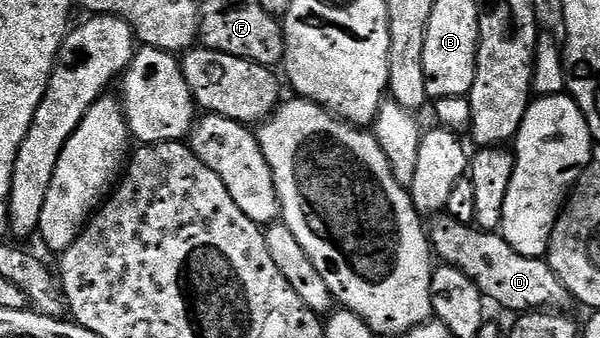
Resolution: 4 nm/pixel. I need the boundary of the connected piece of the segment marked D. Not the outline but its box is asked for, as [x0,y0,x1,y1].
[428,212,571,312]

